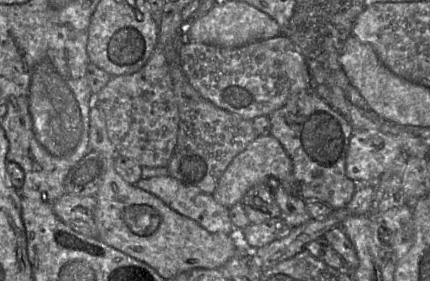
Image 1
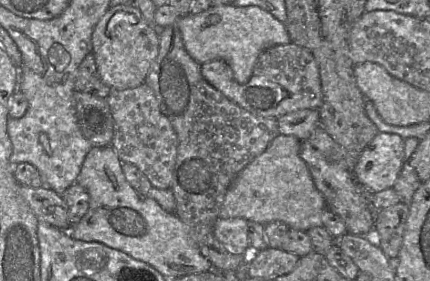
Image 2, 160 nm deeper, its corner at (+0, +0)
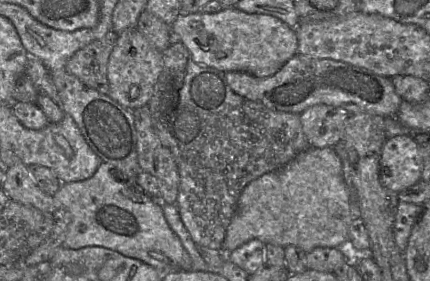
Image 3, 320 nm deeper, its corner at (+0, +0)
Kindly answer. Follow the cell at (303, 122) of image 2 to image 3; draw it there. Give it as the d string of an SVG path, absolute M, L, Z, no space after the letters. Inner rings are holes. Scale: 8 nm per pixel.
M318 104L300 114L303 132L314 148L333 148L344 134L350 113L342 108Z

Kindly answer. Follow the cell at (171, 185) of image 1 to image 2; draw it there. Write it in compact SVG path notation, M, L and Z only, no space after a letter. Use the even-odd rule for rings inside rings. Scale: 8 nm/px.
M218 218L214 224L217 240L233 254L243 255L250 246L248 221L243 218Z

